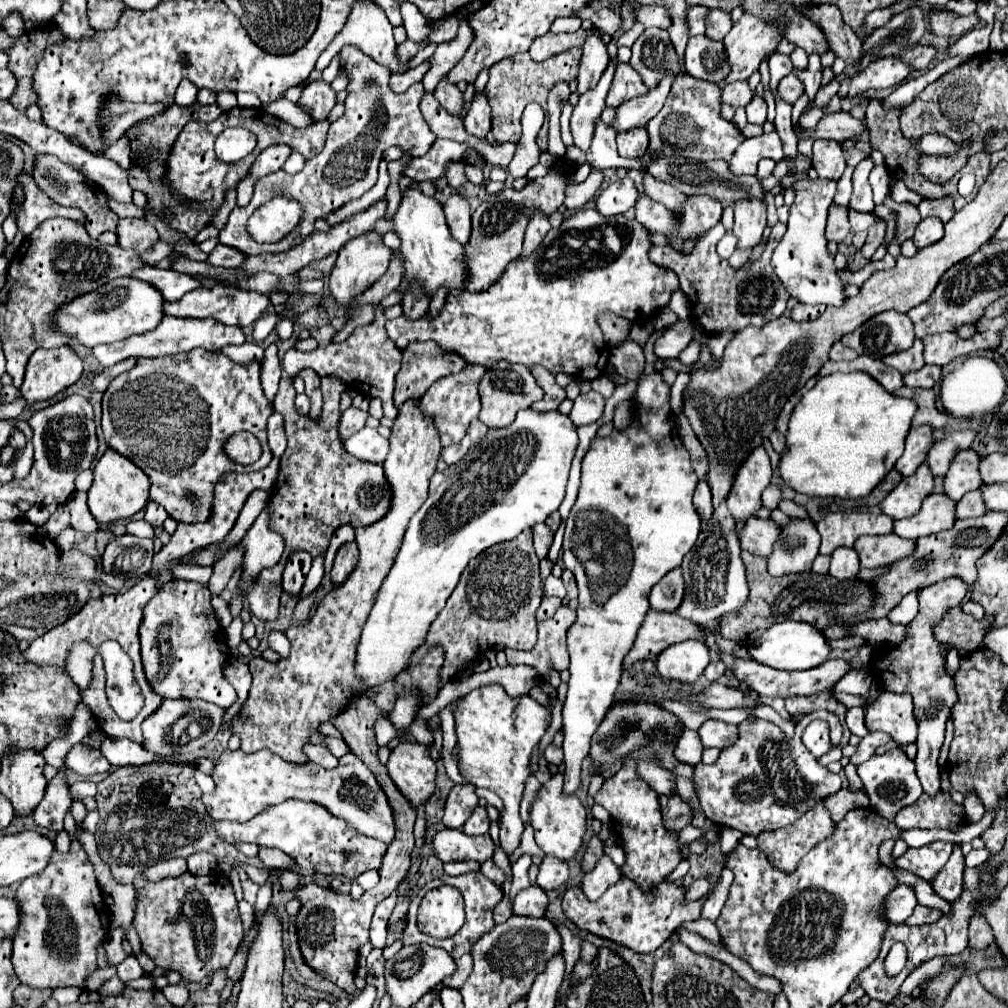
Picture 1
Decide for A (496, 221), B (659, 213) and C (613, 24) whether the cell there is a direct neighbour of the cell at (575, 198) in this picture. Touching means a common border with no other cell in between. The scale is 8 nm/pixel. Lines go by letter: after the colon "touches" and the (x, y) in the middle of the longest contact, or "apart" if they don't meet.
A: touches (563, 194)
B: apart
C: apart

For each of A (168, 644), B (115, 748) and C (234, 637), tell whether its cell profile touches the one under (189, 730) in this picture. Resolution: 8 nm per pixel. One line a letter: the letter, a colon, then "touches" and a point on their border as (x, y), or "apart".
A: touches (198, 698)
B: touches (154, 751)
C: apart

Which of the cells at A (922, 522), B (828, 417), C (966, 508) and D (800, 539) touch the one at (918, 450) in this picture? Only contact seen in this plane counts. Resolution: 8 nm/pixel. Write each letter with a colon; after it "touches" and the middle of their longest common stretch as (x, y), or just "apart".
A: apart
B: touches (903, 447)
C: apart
D: apart

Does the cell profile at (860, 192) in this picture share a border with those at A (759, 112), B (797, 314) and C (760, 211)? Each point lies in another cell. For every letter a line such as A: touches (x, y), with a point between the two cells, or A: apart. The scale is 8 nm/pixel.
A: apart
B: apart
C: apart

